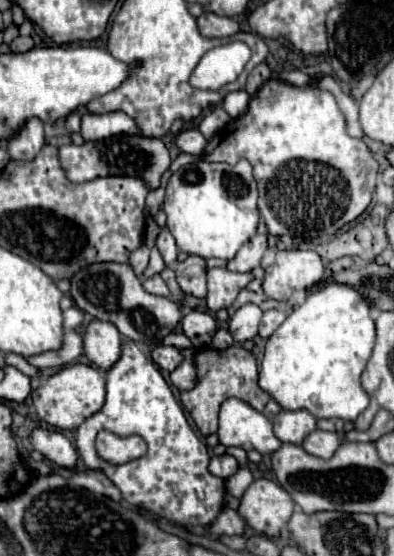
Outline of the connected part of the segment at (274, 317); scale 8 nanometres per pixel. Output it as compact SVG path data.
M276 309L266 311L264 317L262 317L262 321L260 321L260 337L268 339L268 337L278 329L278 325L280 325L284 319L286 319L286 315L280 313L280 311L276 311Z

